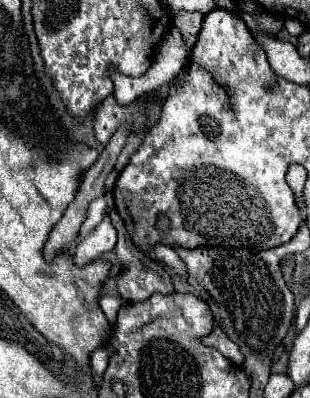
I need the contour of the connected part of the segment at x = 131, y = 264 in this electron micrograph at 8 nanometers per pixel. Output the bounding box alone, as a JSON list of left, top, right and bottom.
[110,210,174,302]

